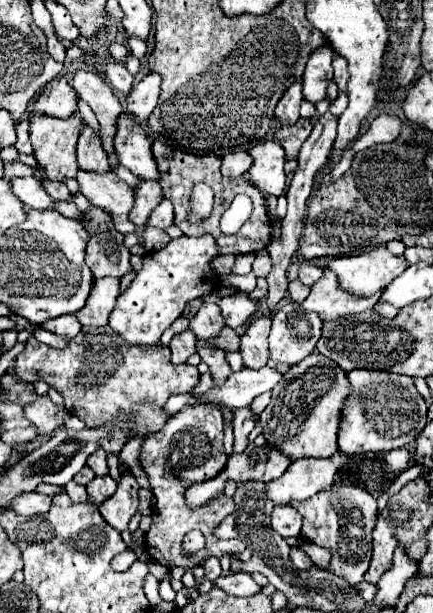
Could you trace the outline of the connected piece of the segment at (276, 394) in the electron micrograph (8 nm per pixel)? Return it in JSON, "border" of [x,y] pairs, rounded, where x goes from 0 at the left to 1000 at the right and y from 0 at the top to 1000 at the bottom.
{"border":[[[718,576],[677,595],[626,638],[626,657],[603,674],[603,697],[617,719],[663,739],[677,752],[695,746],[764,746],[778,739],[778,700],[797,651],[811,644],[801,608],[760,582]]]}

